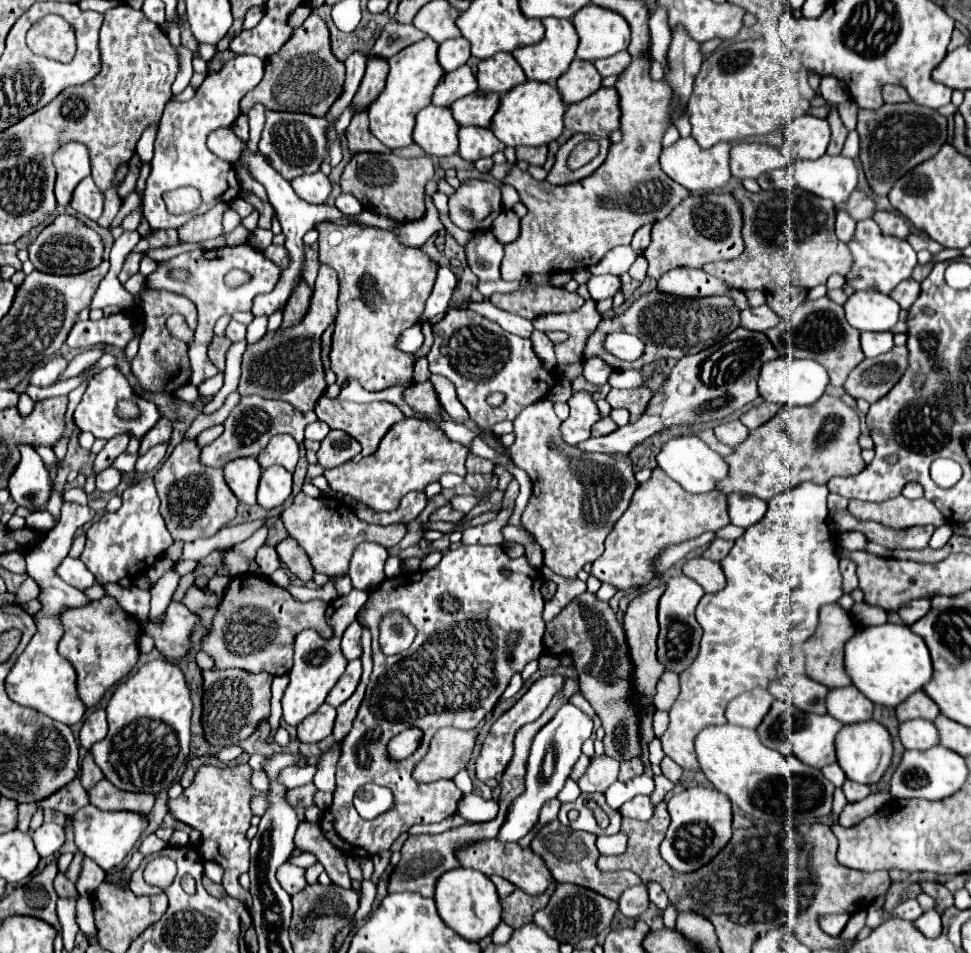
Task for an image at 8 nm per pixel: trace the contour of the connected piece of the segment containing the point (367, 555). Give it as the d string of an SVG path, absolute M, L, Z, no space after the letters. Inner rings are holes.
M376 543L358 545L352 555L350 571L348 571L348 577L352 579L352 587L368 591L380 585L386 579L384 575L386 557L388 557L388 551L382 545L376 545Z

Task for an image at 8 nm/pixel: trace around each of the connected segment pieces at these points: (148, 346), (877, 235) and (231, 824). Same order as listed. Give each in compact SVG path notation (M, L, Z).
M145 288L135 297L136 303L140 303L140 307L144 309L146 329L140 339L140 351L132 359L132 373L142 389L156 393L156 391L162 391L162 383L164 383L164 393L170 395L190 381L192 371L190 371L190 359L188 359L188 345L184 345L184 341L170 335L166 327L166 319L174 313L180 313L184 315L188 327L194 329L196 327L196 307L186 297L164 290L152 291Z
M864 219L856 223L856 231L848 247L854 257L854 263L846 273L846 283L854 291L880 291L884 295L890 295L898 283L910 279L914 267L918 265L916 251L910 247L910 243L898 237L882 235L874 219Z
M248 763L236 765L236 767L214 767L214 765L202 765L188 789L178 799L168 801L168 809L172 815L198 829L202 833L202 845L200 855L204 859L216 861L224 867L224 889L228 895L240 899L246 907L252 907L252 897L244 893L238 879L242 873L248 873L250 867L250 839L246 837L246 831L250 827L252 809L250 799L258 795L268 795L268 791L258 791L250 783L252 779L252 767Z

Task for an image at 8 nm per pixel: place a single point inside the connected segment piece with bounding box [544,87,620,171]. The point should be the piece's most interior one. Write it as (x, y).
(598, 115)

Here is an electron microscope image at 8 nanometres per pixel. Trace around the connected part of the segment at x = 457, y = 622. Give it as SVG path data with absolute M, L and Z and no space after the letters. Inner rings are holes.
M462 545L460 549L446 553L434 569L402 573L394 579L386 579L380 585L380 589L376 589L376 597L372 597L372 605L360 611L360 615L364 617L366 625L372 631L374 671L372 671L360 713L356 715L356 721L348 737L344 737L342 755L336 767L334 801L326 811L332 819L336 835L346 843L346 849L350 849L354 855L372 857L382 851L388 851L392 843L402 833L406 833L412 825L440 823L456 813L462 793L430 793L430 785L426 791L424 785L412 779L410 771L426 755L430 739L440 727L456 727L456 729L478 727L480 721L484 721L484 717L494 709L496 701L502 697L504 689L510 683L510 677L516 671L522 671L528 661L536 659L544 651L544 631L546 631L546 623L542 621L544 597L534 595L534 583L538 577L540 577L540 571L534 571L530 561L524 555L518 559L510 559L500 545L486 545L486 547ZM502 567L508 567L512 575L504 577L500 573ZM386 591L392 591L388 597L388 611L402 611L410 619L410 623L416 627L416 639L410 645L410 651L406 657L386 657L378 645L378 623L386 615ZM512 633L518 635L514 643L508 641ZM410 727L418 727L424 733L418 749L402 761L390 759L388 741ZM366 783L384 785L394 795L392 809L388 809L386 813L370 821L364 821L352 805L352 797L356 789Z

